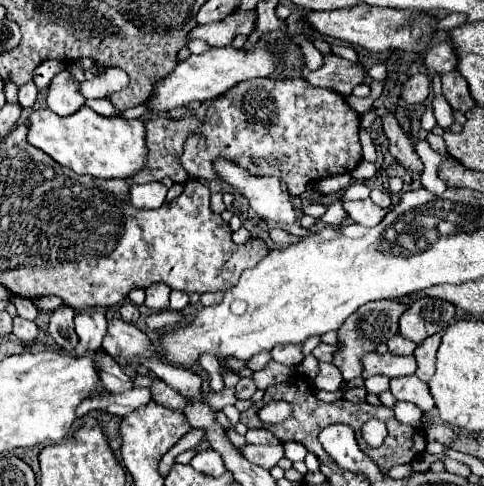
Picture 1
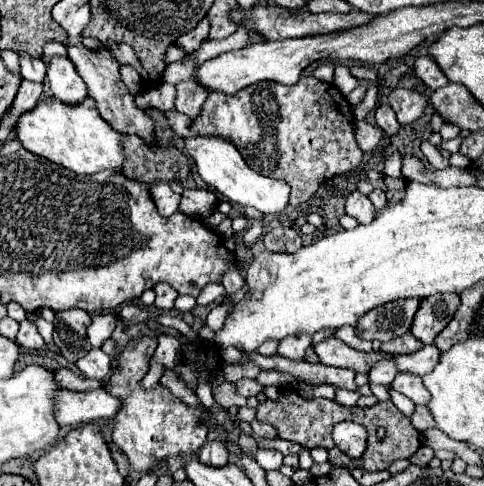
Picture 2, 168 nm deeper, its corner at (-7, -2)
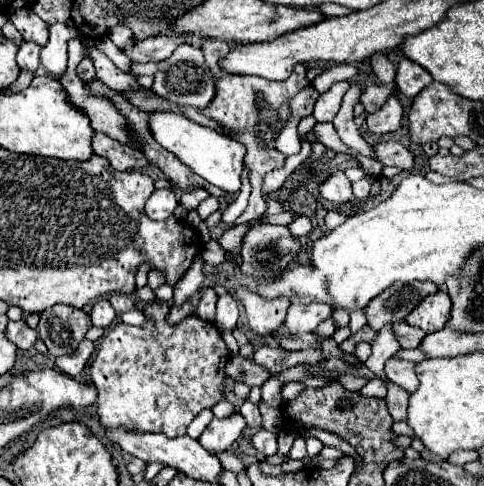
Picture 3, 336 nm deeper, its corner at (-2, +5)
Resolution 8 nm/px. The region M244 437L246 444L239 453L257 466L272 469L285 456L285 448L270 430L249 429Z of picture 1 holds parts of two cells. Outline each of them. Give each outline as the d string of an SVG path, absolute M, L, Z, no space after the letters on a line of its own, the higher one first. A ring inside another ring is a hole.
M263 428L258 429L249 429L249 431L244 435L245 441L248 444L255 444L255 445L276 445L280 444L273 433L270 430L265 430Z
M246 443L238 449L239 453L249 462L266 469L272 469L285 456L285 448L282 443L272 446Z

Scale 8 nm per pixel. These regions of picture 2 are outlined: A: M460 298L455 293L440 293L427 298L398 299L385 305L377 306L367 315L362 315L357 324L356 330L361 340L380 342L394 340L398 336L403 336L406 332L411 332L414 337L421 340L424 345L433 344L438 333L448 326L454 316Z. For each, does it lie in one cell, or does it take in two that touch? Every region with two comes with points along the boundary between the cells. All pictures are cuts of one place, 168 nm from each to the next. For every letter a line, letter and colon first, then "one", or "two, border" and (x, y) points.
A: two, border (421, 299), (414, 315), (409, 330)

